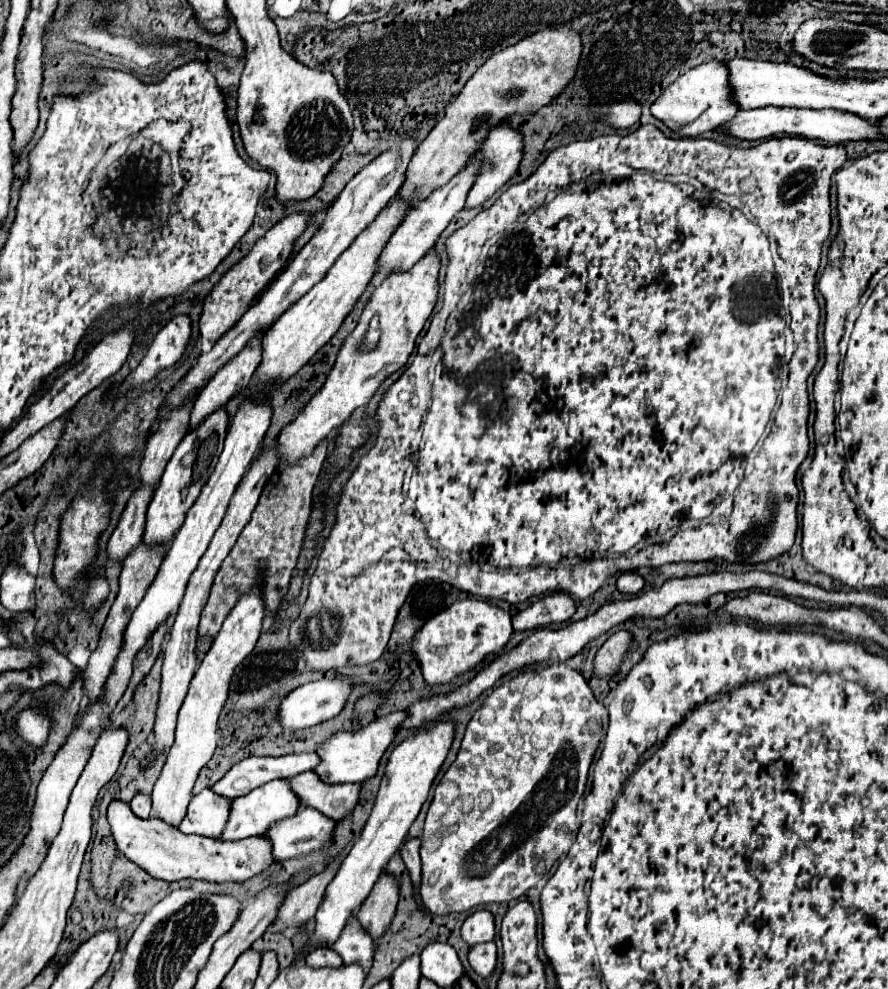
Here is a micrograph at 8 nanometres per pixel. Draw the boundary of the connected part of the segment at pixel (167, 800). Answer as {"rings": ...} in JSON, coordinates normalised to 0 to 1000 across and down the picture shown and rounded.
{"rings":[[[287,593],[278,603],[271,603],[267,613],[258,619],[258,623],[251,629],[251,635],[247,637],[244,645],[240,647],[235,659],[231,661],[226,673],[222,675],[222,679],[215,688],[213,700],[211,700],[208,710],[202,718],[199,736],[197,736],[197,750],[188,762],[186,775],[184,775],[181,785],[177,787],[172,803],[170,803],[175,827],[184,829],[186,833],[190,833],[195,837],[199,837],[199,833],[204,833],[204,829],[208,825],[208,819],[213,815],[217,793],[222,789],[224,779],[235,770],[235,766],[242,760],[244,726],[247,726],[247,720],[256,708],[260,681],[262,681],[265,673],[271,671],[271,667],[285,657],[285,653],[294,641],[296,625],[298,625],[298,617],[296,617],[292,595]]]}

